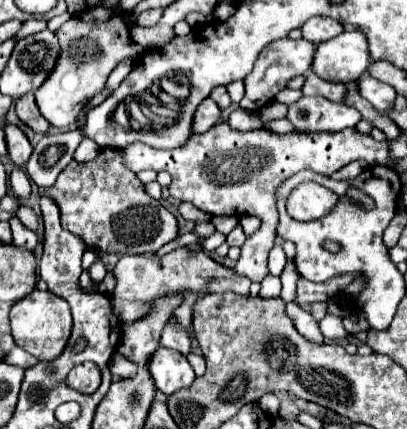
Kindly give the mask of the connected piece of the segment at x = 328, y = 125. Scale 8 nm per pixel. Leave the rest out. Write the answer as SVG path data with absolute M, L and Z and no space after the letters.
M301 96L289 106L287 120L299 132L317 134L353 128L361 120L361 114L355 108L331 102L323 96Z

